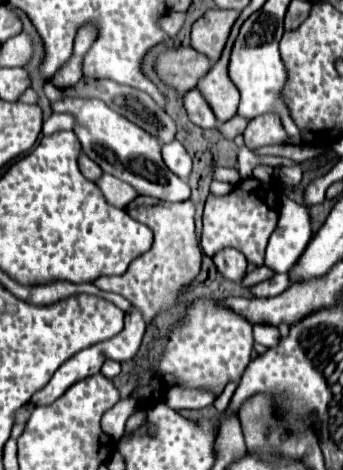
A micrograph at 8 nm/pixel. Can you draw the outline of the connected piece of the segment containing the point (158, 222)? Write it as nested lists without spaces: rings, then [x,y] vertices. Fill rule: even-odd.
[[[136,196],[128,206],[126,212],[152,228],[154,232],[154,244],[152,248],[136,258],[128,272],[122,276],[100,276],[94,280],[94,284],[100,290],[110,290],[116,294],[122,294],[130,300],[132,306],[136,306],[146,324],[152,324],[152,320],[162,314],[166,308],[178,306],[178,298],[182,294],[182,288],[194,282],[194,278],[200,274],[202,266],[202,250],[196,238],[196,224],[194,224],[194,202],[160,202],[148,196]]]

